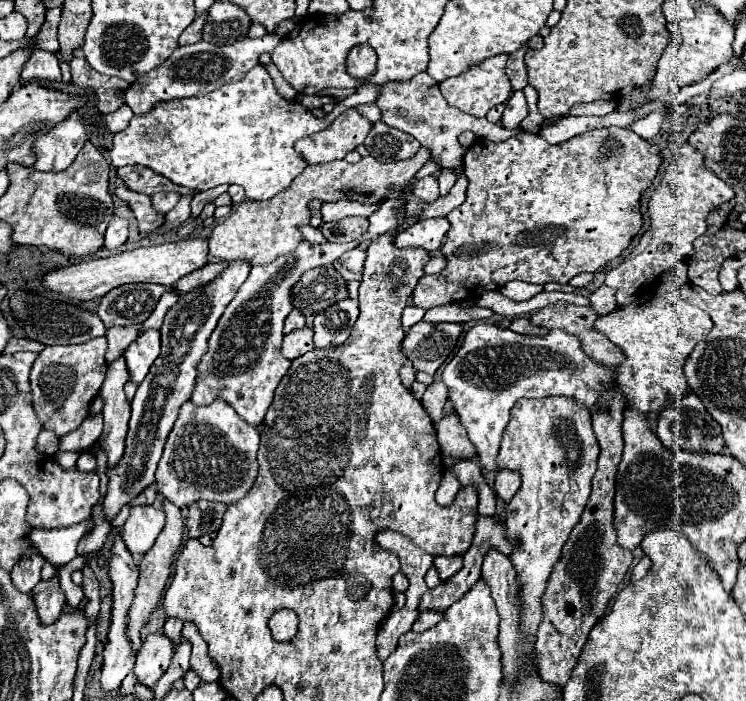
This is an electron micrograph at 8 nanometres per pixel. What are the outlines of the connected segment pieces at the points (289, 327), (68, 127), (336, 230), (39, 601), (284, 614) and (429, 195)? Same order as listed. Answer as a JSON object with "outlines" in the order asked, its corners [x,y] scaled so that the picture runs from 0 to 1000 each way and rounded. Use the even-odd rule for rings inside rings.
{"outlines":[[[[393,442],[393,445],[385,451],[385,456],[382,456],[379,474],[387,476],[387,474],[393,474],[393,471],[398,471],[398,468],[409,468],[409,451],[406,451],[403,445]]],[[[101,163],[90,165],[84,174],[71,180],[66,188],[50,194],[44,205],[44,220],[47,220],[47,243],[55,245],[82,245],[106,220],[117,200],[114,183],[103,171]]],[[[465,308],[452,317],[436,317],[430,322],[433,337],[441,345],[466,347],[479,342],[495,328],[495,314],[484,308]]],[[[74,836],[71,845],[68,842],[52,845],[47,850],[47,873],[52,879],[52,887],[55,890],[71,890],[79,882],[84,862],[87,862],[87,850],[84,850],[79,836]]],[[[377,870],[366,876],[366,882],[361,884],[361,896],[369,913],[387,913],[398,902],[398,890],[401,890],[401,882],[393,870]]],[[[570,251],[570,254],[562,254],[551,268],[548,268],[548,277],[567,285],[567,288],[583,288],[588,282],[588,262],[586,262],[586,254],[583,251]]]]}

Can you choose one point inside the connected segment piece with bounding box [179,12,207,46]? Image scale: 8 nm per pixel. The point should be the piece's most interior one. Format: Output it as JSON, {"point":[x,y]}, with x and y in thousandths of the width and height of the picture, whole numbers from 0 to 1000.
{"point":[257,47]}

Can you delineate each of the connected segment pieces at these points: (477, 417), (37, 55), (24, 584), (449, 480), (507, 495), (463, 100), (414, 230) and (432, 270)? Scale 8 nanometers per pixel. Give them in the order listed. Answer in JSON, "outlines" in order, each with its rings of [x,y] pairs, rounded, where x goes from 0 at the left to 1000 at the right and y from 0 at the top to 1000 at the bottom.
{"outlines":[[[[639,462],[623,474],[618,496],[591,531],[591,545],[599,551],[602,573],[639,639],[642,662],[664,673],[672,625],[685,599],[685,582],[696,568],[755,562],[784,573],[795,585],[811,548],[811,525],[795,519],[782,505],[773,482],[755,471],[741,471],[733,479],[701,479],[661,462]]],[[[47,71],[44,80],[34,91],[28,111],[34,117],[44,117],[44,114],[82,117],[82,97],[79,97],[76,80],[63,71]]],[[[42,790],[39,793],[31,793],[20,810],[15,813],[15,827],[17,827],[17,836],[25,842],[25,845],[42,845],[42,839],[55,827],[55,807],[60,805],[60,796],[55,790]]],[[[597,673],[597,676],[594,676],[594,685],[591,685],[591,693],[588,693],[588,699],[583,702],[586,719],[591,722],[607,719],[607,713],[610,713],[615,696],[618,696],[618,693],[615,693],[613,682],[610,682],[605,673]]],[[[669,670],[661,696],[674,713],[685,713],[690,708],[690,702],[696,699],[696,690],[698,690],[698,679],[693,673],[688,673],[688,670]]],[[[680,77],[658,80],[658,83],[647,86],[645,91],[631,91],[621,106],[594,114],[588,120],[588,126],[591,126],[591,134],[597,137],[599,148],[629,165],[639,165],[639,168],[650,165],[661,151],[674,148],[685,137],[682,114],[677,108],[677,88],[680,88]]],[[[572,311],[535,331],[527,348],[529,354],[567,354],[570,359],[580,359],[591,354],[599,328],[602,328],[602,317],[597,311]]],[[[583,365],[583,368],[578,368],[578,371],[572,374],[572,379],[570,379],[570,391],[588,391],[588,388],[597,385],[597,379],[599,379],[597,365]]]]}

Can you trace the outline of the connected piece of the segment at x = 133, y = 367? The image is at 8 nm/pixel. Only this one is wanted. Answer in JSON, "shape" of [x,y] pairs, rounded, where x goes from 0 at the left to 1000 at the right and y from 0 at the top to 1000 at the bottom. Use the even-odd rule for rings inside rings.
{"shape":[[[200,471],[192,474],[173,496],[168,499],[168,516],[173,528],[173,542],[181,548],[189,548],[189,542],[197,536],[202,519],[213,508],[213,471]]]}

